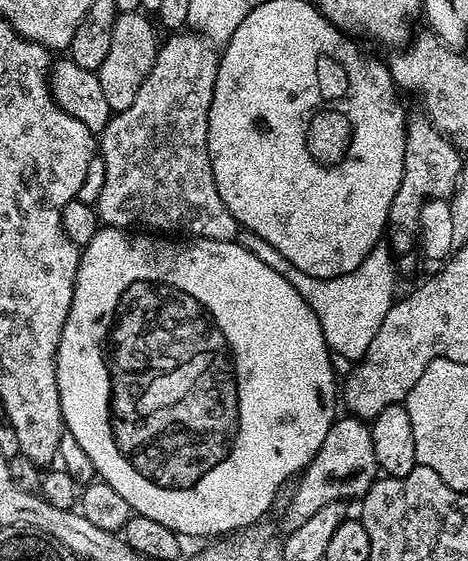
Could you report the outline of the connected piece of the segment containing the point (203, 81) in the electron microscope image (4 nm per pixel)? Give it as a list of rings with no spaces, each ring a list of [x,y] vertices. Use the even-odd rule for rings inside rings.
[[[180,30],[172,36],[168,41],[161,43],[156,49],[156,57],[154,64],[150,66],[150,74],[146,74],[146,78],[142,82],[142,86],[138,86],[138,94],[134,98],[134,103],[126,110],[115,113],[112,119],[108,121],[104,131],[98,136],[98,156],[104,161],[106,166],[106,179],[102,184],[102,191],[96,203],[97,217],[99,221],[107,227],[129,229],[134,226],[146,226],[148,230],[154,232],[163,232],[170,234],[172,232],[189,232],[187,235],[192,238],[230,241],[235,240],[238,231],[238,225],[233,215],[225,208],[221,195],[218,194],[217,184],[214,182],[212,167],[210,166],[210,158],[208,157],[208,111],[210,110],[210,102],[214,98],[214,82],[216,81],[216,71],[220,65],[218,52],[209,41],[203,36],[192,30]]]

